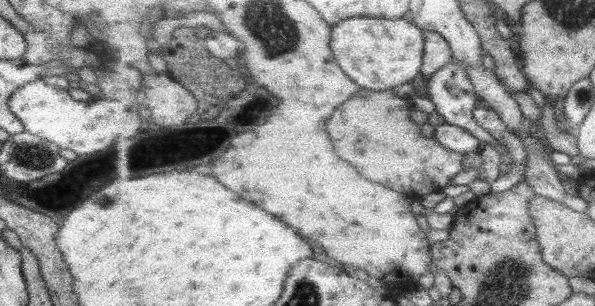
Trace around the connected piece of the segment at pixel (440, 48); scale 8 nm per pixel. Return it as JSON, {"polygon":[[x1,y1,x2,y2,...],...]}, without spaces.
{"polygon":[[422,29,422,31,427,39,422,73,427,79,431,79,436,72,454,59,454,54,448,40,440,32,431,29]]}

